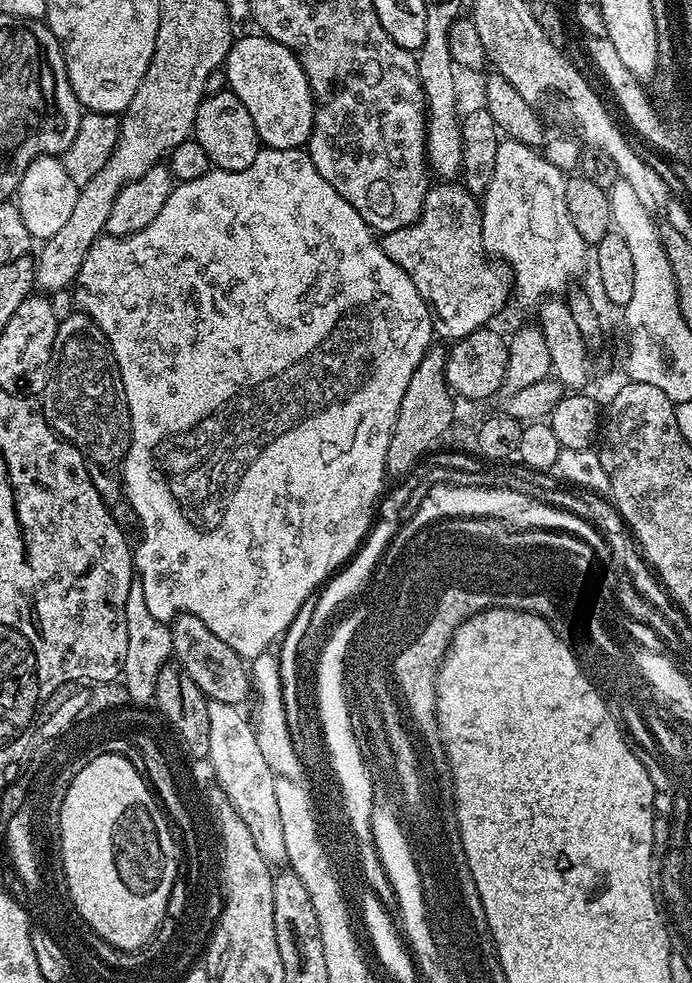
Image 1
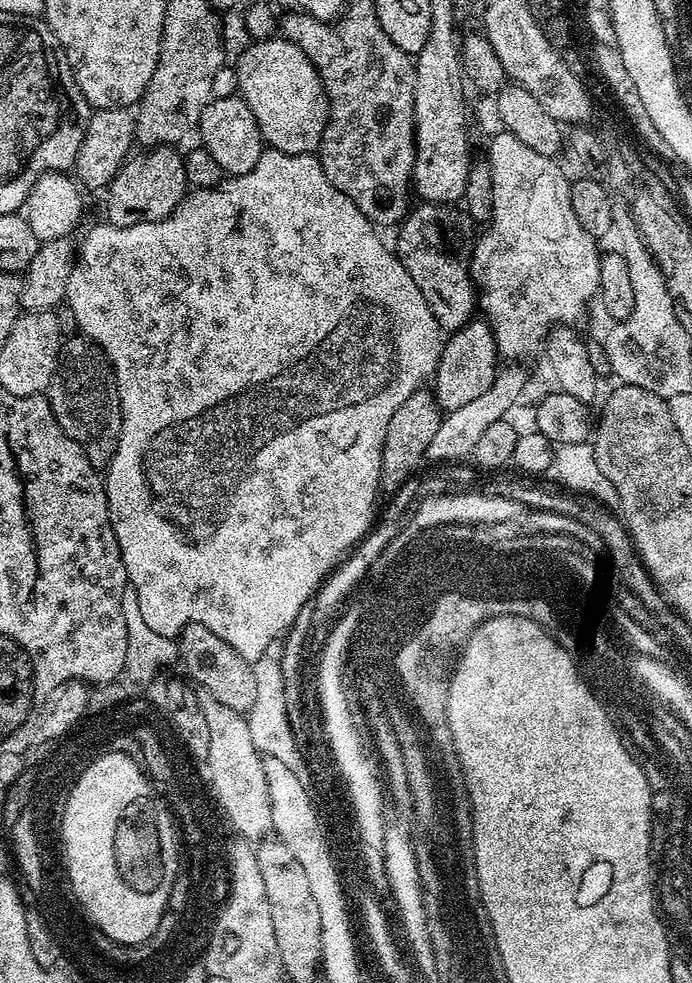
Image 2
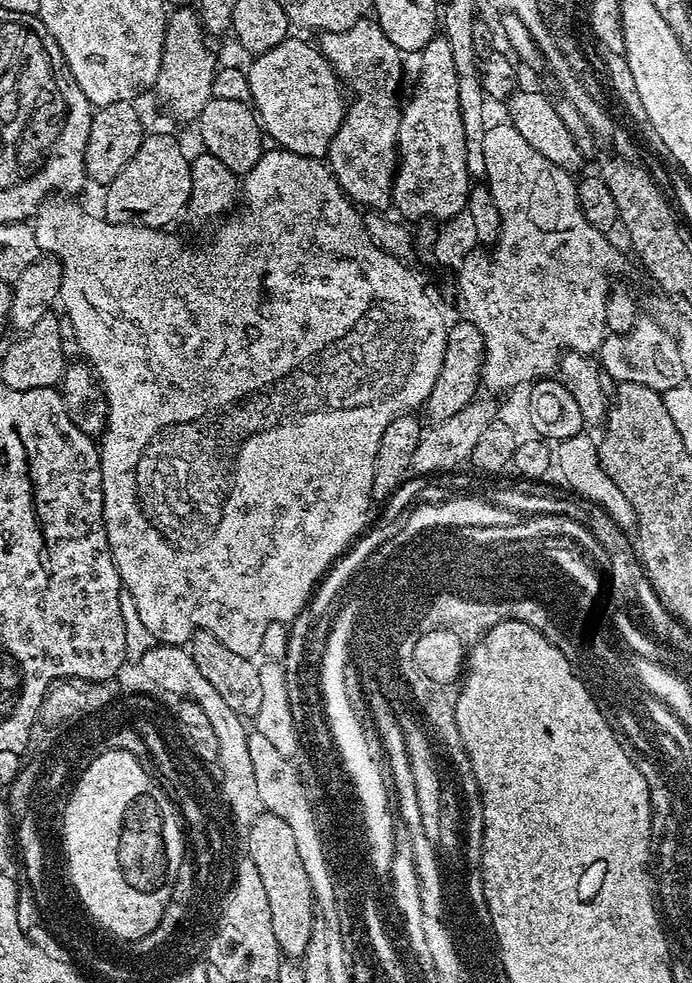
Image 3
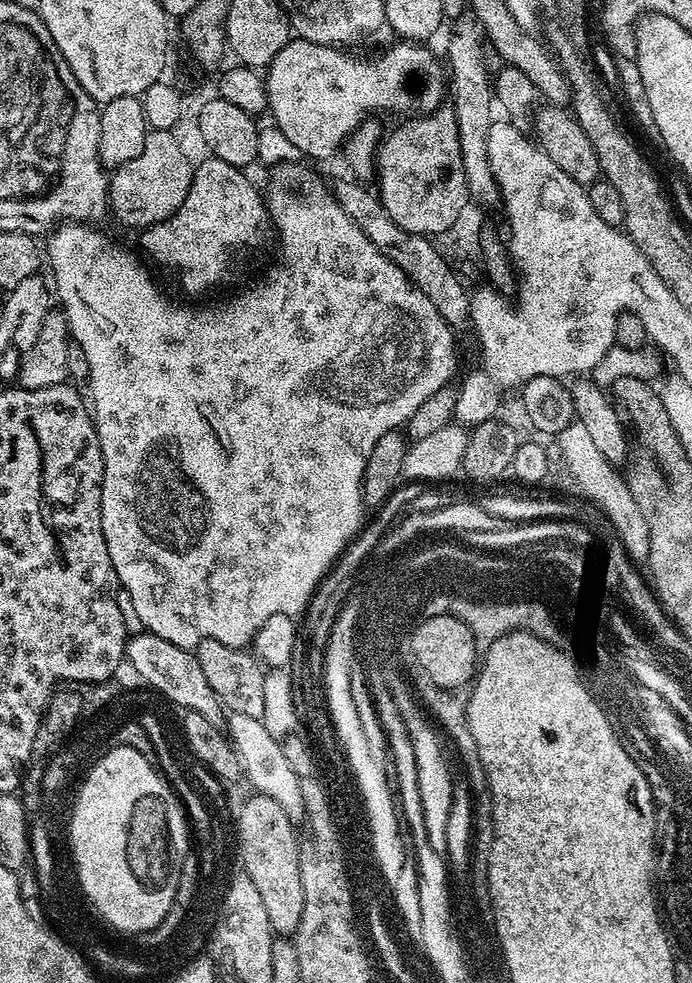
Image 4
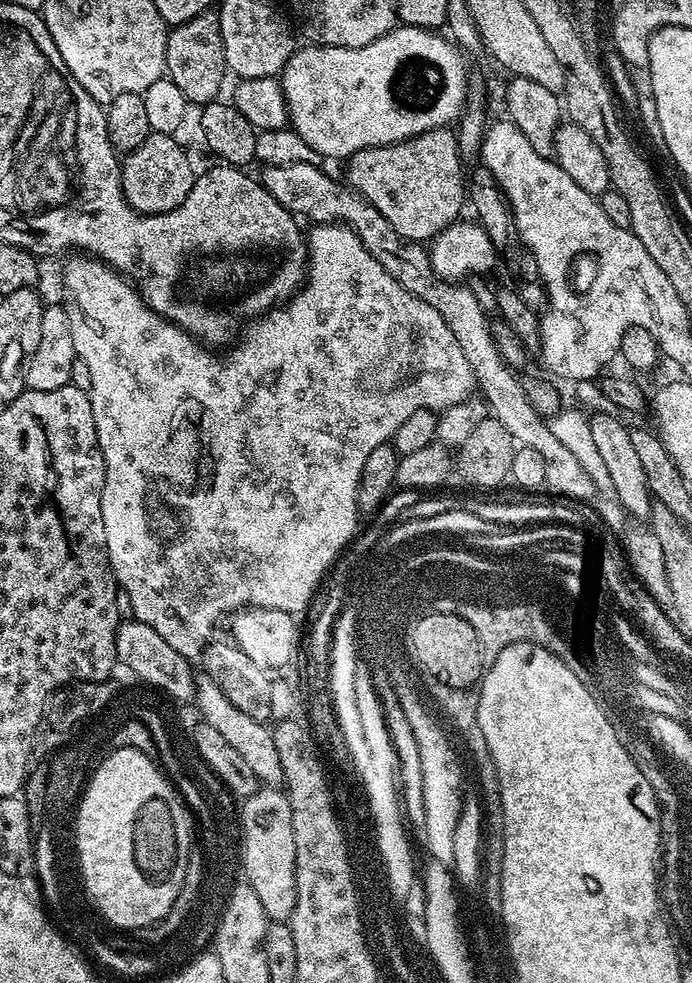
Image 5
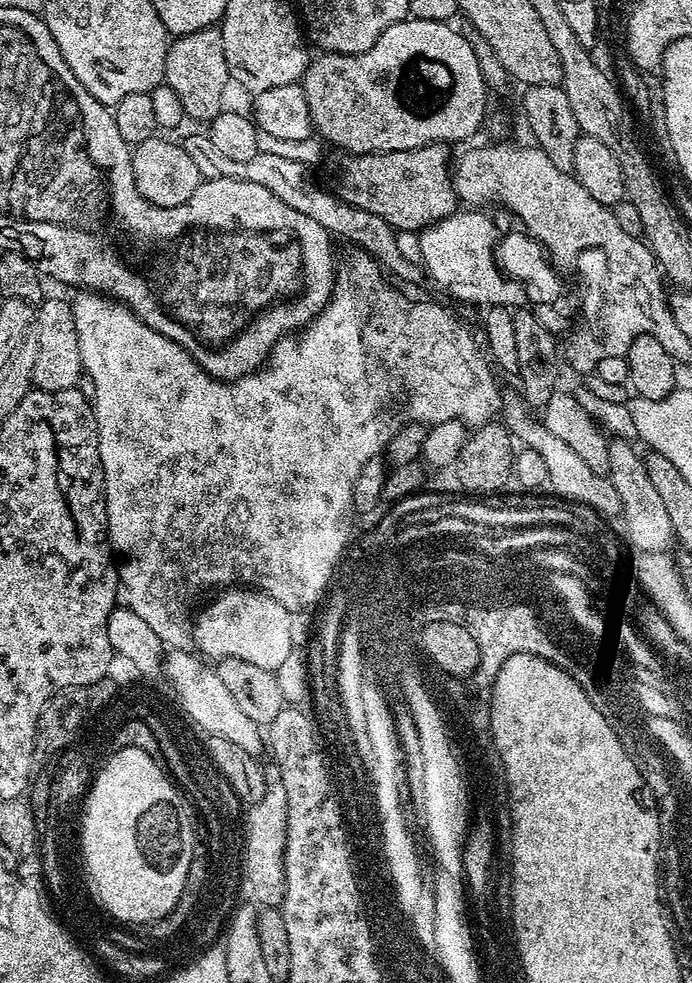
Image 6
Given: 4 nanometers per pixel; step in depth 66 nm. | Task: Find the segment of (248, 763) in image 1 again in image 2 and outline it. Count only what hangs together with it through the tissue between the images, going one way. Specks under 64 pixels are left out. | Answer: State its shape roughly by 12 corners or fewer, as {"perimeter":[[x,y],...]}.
{"perimeter":[[196,697],[210,730],[210,794],[237,837],[273,831],[247,715]]}

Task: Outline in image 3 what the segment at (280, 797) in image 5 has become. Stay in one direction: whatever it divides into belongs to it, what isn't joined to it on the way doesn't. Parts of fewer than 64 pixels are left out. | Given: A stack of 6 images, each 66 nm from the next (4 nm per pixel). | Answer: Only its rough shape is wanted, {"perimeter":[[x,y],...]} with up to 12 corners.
{"perimeter":[[266,811],[247,825],[247,859],[285,957],[313,943],[318,909],[294,833]]}

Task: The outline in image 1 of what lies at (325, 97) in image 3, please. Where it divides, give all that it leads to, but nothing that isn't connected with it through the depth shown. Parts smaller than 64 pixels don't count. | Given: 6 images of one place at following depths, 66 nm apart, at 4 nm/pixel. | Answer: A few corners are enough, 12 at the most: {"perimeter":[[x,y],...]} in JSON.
{"perimeter":[[233,39],[222,65],[261,145],[303,149],[316,104],[282,42]]}

